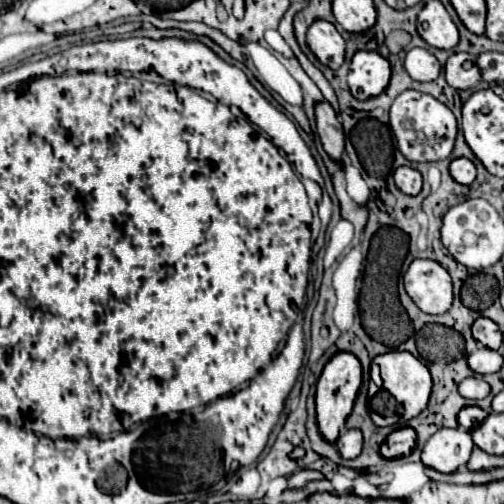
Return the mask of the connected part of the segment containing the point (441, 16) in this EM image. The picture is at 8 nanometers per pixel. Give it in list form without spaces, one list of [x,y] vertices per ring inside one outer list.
[[[428,1],[418,15],[418,35],[432,47],[452,49],[458,45],[458,29],[440,1]]]

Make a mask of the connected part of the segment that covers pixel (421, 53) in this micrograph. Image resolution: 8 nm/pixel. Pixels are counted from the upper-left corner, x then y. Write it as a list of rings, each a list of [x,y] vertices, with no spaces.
[[[412,47],[406,53],[404,69],[416,81],[434,81],[442,71],[438,59],[432,53],[428,53],[426,49],[420,49],[420,47]]]

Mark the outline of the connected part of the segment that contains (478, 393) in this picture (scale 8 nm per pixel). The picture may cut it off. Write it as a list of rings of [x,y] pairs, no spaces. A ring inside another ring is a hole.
[[[468,377],[468,379],[462,379],[462,383],[458,385],[458,391],[466,399],[484,399],[490,393],[490,385],[478,377]]]

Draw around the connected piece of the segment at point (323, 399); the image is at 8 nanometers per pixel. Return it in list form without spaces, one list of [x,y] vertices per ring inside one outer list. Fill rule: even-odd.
[[[342,351],[326,363],[326,367],[320,375],[320,381],[318,381],[318,391],[316,391],[316,421],[318,421],[320,435],[328,443],[336,443],[340,429],[344,427],[344,421],[354,407],[354,399],[358,395],[360,383],[362,383],[362,369],[354,355]]]

